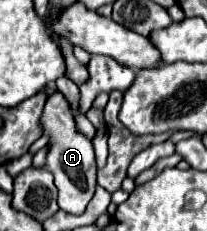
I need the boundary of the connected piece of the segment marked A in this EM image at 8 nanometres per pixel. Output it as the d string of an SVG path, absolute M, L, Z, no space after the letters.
M55 93L47 99L41 123L43 123L45 135L51 137L51 143L49 143L51 151L47 155L45 169L49 169L55 175L55 185L59 189L59 207L71 215L81 215L87 209L97 189L97 163L95 163L93 145L87 137L77 133L73 113L69 111L69 103L65 101L61 93Z

